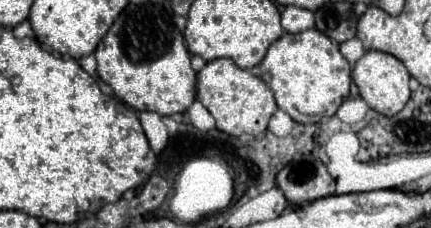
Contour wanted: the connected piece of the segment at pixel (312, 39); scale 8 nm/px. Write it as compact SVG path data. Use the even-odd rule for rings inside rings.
M311 28L297 34L283 34L277 42L273 42L263 58L261 66L261 80L273 90L277 106L287 112L294 121L301 124L320 122L322 117L332 117L336 114L343 100L349 96L351 86L351 66L339 52L339 44L331 42L325 34Z

